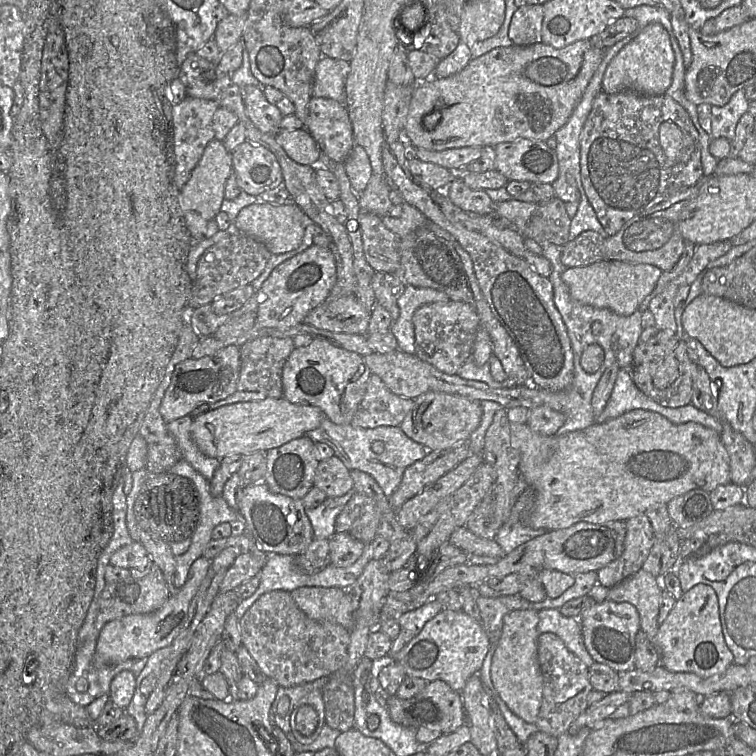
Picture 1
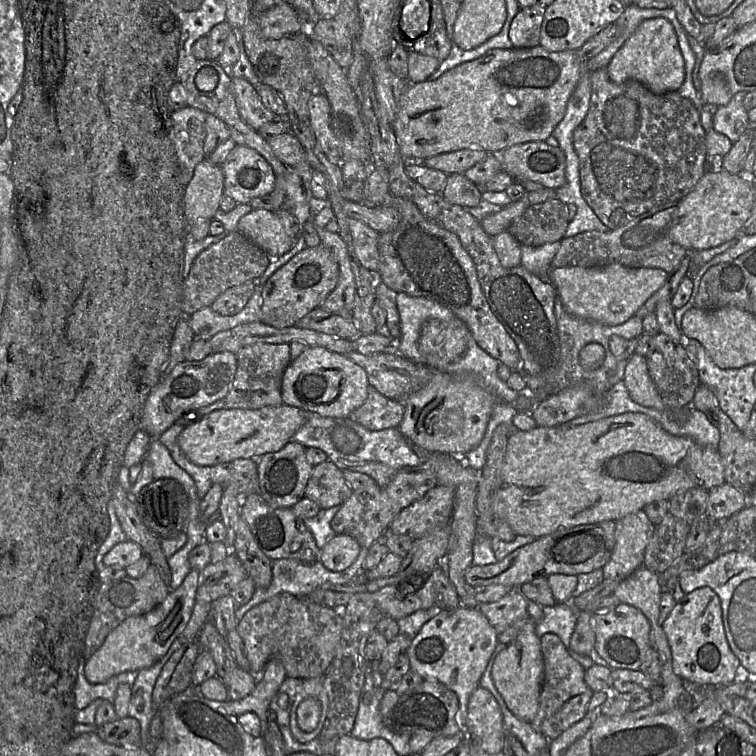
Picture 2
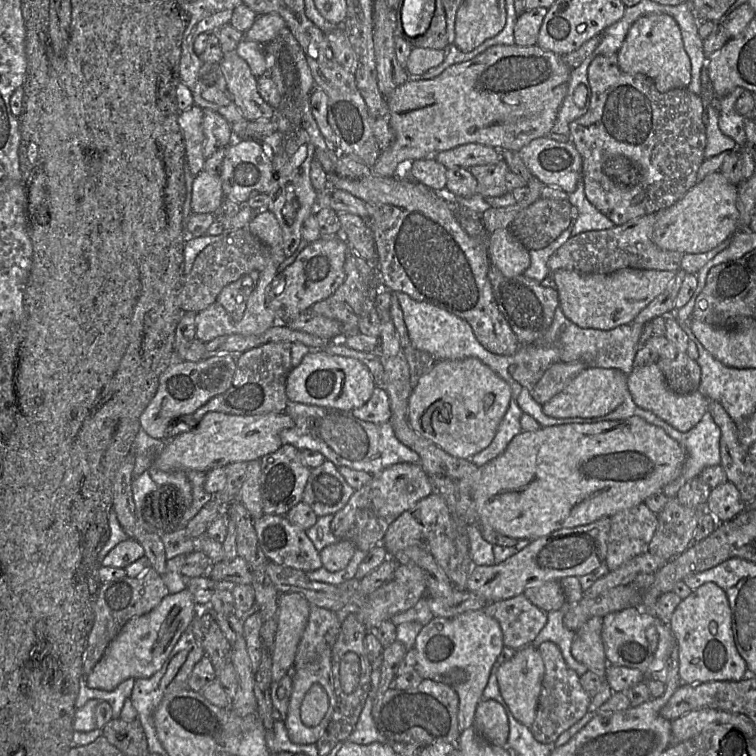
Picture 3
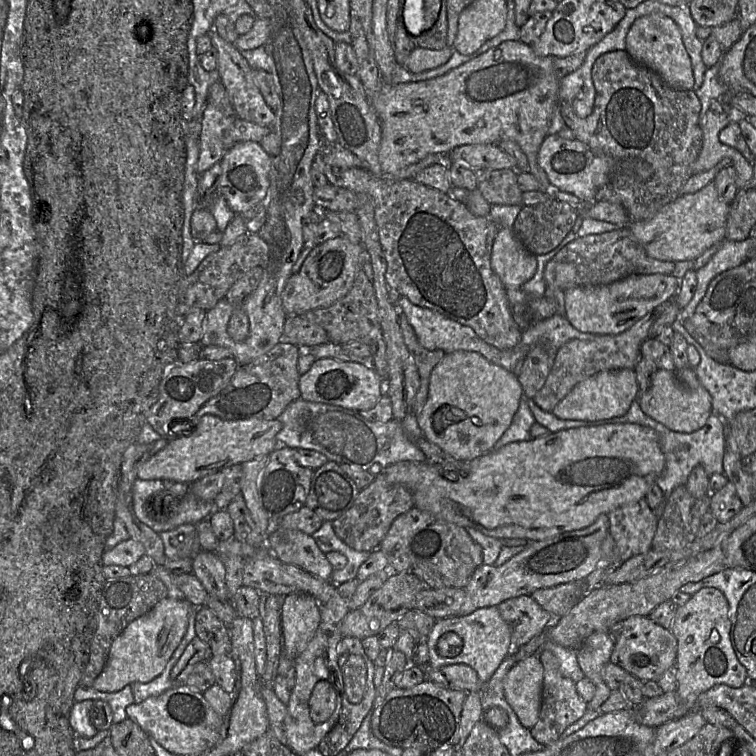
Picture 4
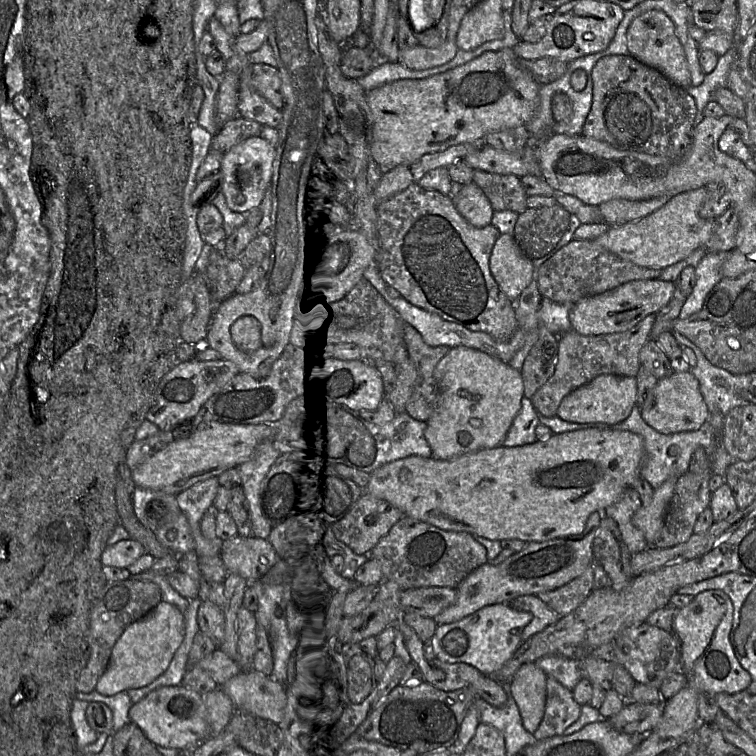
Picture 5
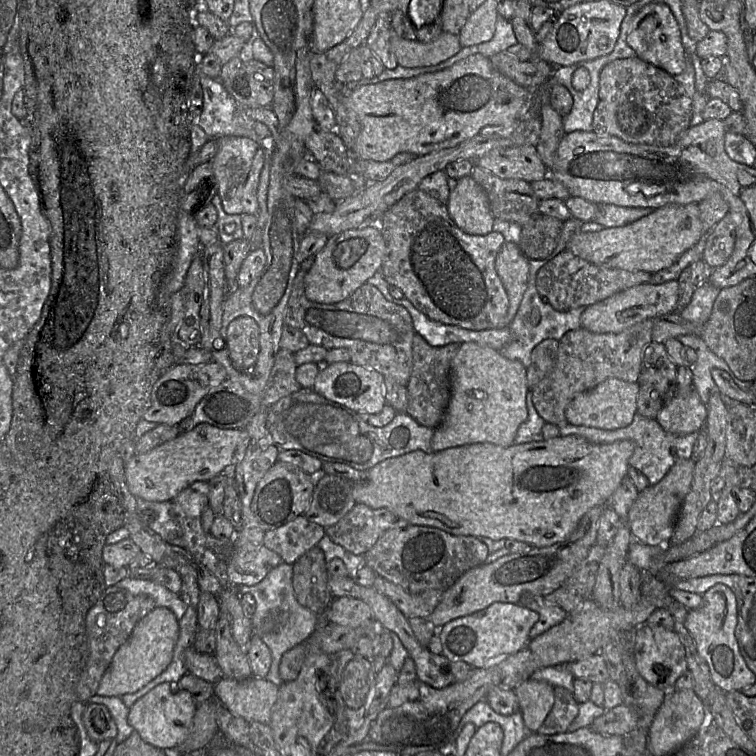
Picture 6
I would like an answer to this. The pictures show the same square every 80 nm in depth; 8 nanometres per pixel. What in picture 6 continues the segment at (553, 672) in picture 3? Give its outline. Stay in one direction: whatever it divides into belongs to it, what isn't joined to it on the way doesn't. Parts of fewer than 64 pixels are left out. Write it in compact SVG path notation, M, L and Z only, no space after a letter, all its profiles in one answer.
M554 687L555 701L547 718L536 731L541 735L565 733L579 713L578 702L573 694L562 687Z

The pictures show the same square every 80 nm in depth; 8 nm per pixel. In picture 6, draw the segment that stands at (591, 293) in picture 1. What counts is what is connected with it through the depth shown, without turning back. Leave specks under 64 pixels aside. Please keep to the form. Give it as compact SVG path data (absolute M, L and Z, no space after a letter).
M676 280L639 284L585 307L580 316L581 327L593 333L619 333L643 320L675 312L678 297L679 284Z

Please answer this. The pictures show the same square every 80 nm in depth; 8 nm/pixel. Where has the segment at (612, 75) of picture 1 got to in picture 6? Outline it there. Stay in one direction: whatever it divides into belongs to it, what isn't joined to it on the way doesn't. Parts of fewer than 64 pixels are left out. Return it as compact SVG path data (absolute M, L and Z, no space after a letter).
M664 3L647 4L638 11L630 23L627 44L637 58L661 68L671 76L681 74L687 67L678 23L669 6Z

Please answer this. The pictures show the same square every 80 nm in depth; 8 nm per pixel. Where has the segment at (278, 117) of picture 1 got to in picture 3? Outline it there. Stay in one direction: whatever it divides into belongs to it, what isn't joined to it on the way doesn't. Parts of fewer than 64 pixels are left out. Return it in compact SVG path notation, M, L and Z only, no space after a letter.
M236 51L225 53L220 62L232 99L248 121L276 120L276 110L261 97L257 77Z

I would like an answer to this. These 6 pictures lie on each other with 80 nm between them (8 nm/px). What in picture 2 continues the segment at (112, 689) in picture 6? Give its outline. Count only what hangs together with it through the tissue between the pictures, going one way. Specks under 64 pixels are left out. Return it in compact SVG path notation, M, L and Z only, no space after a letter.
M191 569L185 580L152 611L125 619L106 637L102 646L85 664L84 674L91 684L105 683L113 676L128 671L140 671L159 661L190 620L201 571Z

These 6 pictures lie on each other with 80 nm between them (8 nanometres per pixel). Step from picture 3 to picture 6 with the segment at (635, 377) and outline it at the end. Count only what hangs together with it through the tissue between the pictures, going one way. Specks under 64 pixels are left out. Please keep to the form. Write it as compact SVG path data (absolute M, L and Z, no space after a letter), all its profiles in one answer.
M692 388L687 397L676 392L671 399L667 399L655 420L667 432L686 435L702 430L707 415L707 406Z

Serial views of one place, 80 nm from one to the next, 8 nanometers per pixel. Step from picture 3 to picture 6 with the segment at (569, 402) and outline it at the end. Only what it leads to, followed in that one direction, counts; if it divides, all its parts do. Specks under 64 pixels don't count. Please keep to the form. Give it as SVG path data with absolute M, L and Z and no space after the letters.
M609 378L593 389L579 393L565 410L566 420L575 426L587 426L604 430L616 430L631 424L637 412L639 384L617 378Z

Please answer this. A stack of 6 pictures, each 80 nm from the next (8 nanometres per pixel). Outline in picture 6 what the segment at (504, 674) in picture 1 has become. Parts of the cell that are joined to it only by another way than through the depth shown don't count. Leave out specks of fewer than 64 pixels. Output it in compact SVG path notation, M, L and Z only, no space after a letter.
M528 679L513 690L519 701L525 726L536 732L543 724L553 708L555 695L554 687L547 682Z

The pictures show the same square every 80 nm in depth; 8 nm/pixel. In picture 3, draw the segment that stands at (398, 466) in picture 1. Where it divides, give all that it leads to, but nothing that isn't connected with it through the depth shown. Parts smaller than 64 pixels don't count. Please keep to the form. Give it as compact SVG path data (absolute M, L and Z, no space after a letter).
M290 401L285 412L295 425L280 433L282 445L290 444L299 450L320 452L337 467L347 466L374 476L394 464L420 463L420 456L397 439L390 422L375 424L356 418L352 411Z

